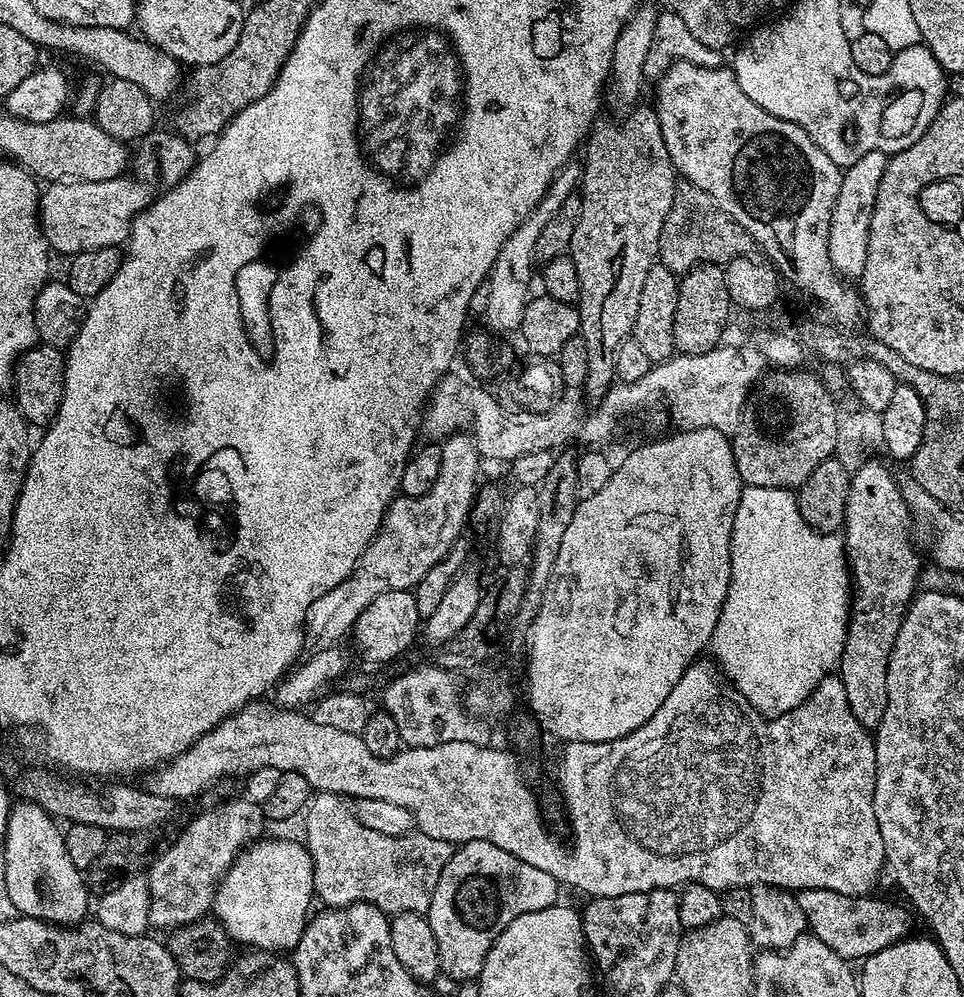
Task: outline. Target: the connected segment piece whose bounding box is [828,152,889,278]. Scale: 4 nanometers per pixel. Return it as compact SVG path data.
M883 152L862 154L858 162L843 169L840 177L838 198L834 202L832 221L830 222L830 262L844 278L858 278L866 266L866 246L870 242L870 218L874 214L874 202L878 194L878 182L886 172L889 157Z

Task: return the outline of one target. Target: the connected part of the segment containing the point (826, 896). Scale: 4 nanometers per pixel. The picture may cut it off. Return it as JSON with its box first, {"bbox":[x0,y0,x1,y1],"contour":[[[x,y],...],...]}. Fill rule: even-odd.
{"bbox":[795,888,913,962],"contour":[[[801,888],[795,897],[798,906],[802,906],[802,914],[806,914],[811,935],[826,942],[834,954],[849,962],[863,962],[878,954],[878,950],[886,950],[886,946],[908,939],[913,931],[913,913],[903,903],[891,904],[888,900],[879,900],[876,894],[847,896],[838,890]]]}

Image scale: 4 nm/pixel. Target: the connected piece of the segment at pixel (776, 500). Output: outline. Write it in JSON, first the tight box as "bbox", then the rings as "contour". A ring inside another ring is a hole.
{"bbox":[710,486,852,718],"contour":[[[744,486],[740,489],[738,510],[734,514],[734,530],[730,534],[730,586],[726,590],[726,602],[722,606],[722,614],[718,624],[714,626],[714,634],[710,645],[715,663],[729,684],[736,687],[766,718],[781,716],[797,708],[826,677],[839,669],[842,650],[846,646],[846,630],[848,629],[848,609],[852,602],[852,577],[848,570],[848,559],[844,553],[843,535],[835,532],[818,532],[802,518],[798,510],[796,492],[790,488],[767,488],[766,486]]]}

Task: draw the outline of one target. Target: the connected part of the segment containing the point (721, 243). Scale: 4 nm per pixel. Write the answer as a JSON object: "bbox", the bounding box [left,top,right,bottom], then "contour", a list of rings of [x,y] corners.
{"bbox":[659,182,753,274],"contour":[[[687,182],[677,183],[670,214],[666,214],[666,222],[662,222],[659,263],[671,272],[683,274],[700,264],[723,266],[739,256],[752,256],[753,252],[751,234],[742,230],[706,190],[698,190],[698,186]]]}

